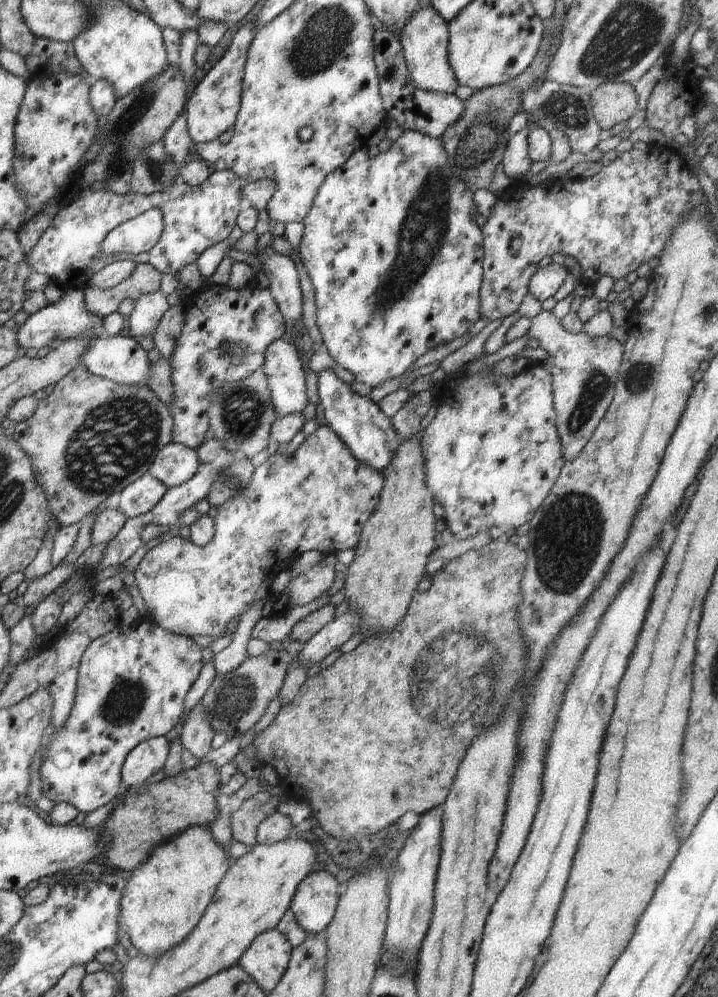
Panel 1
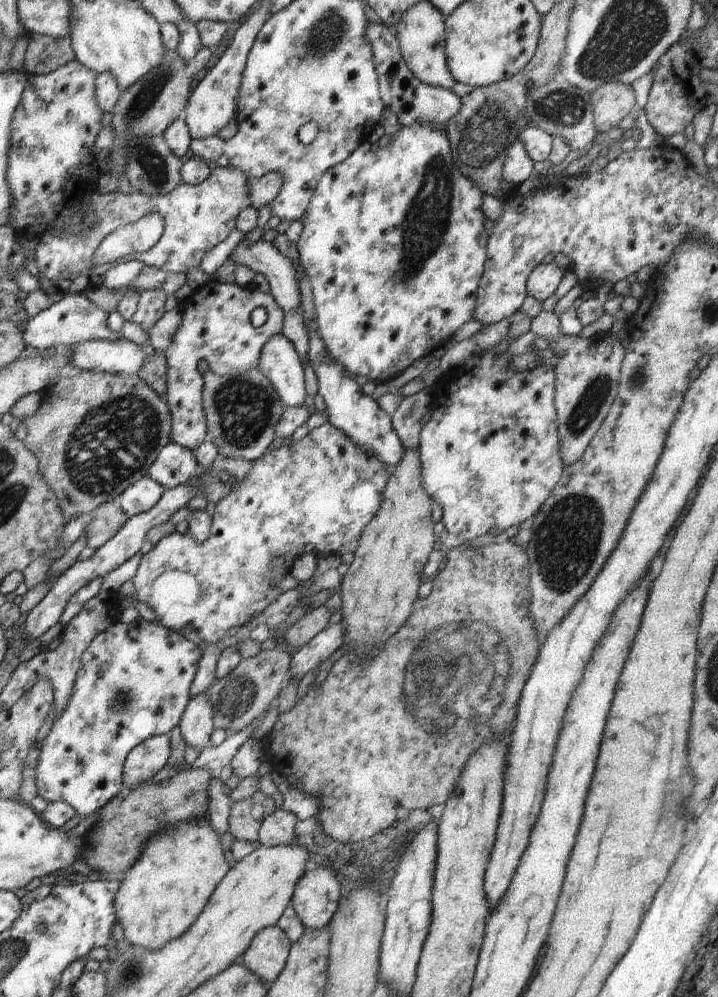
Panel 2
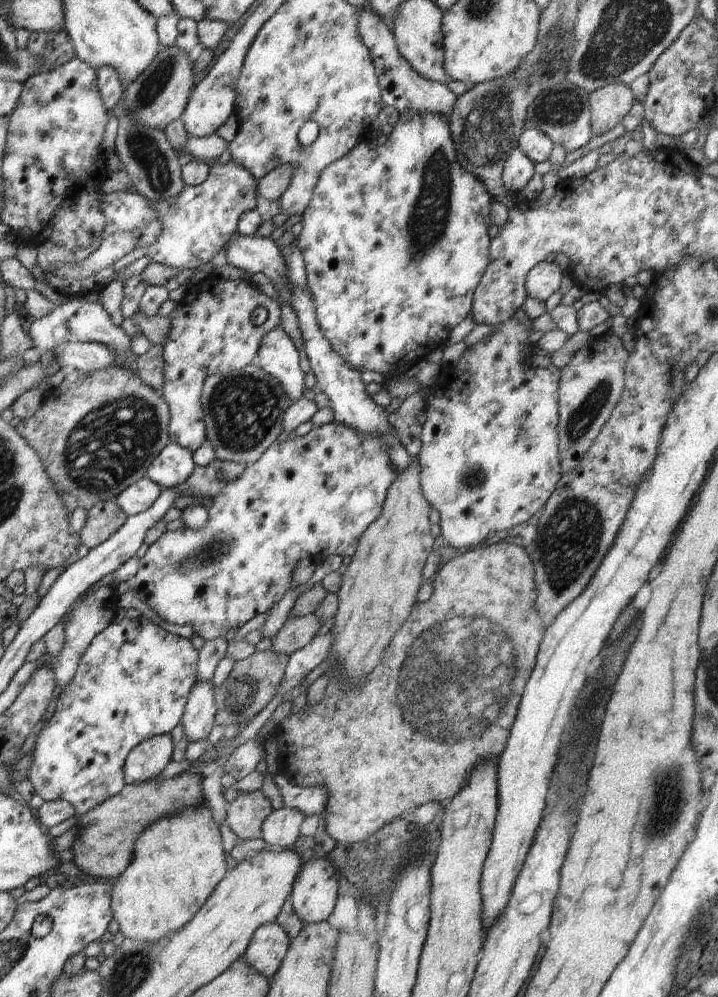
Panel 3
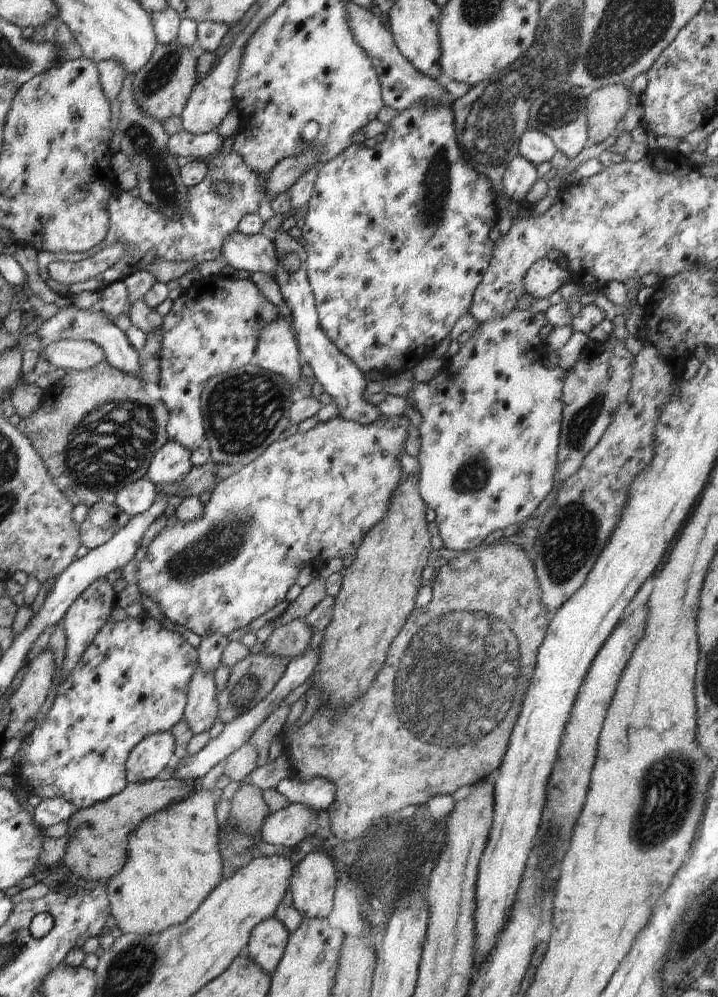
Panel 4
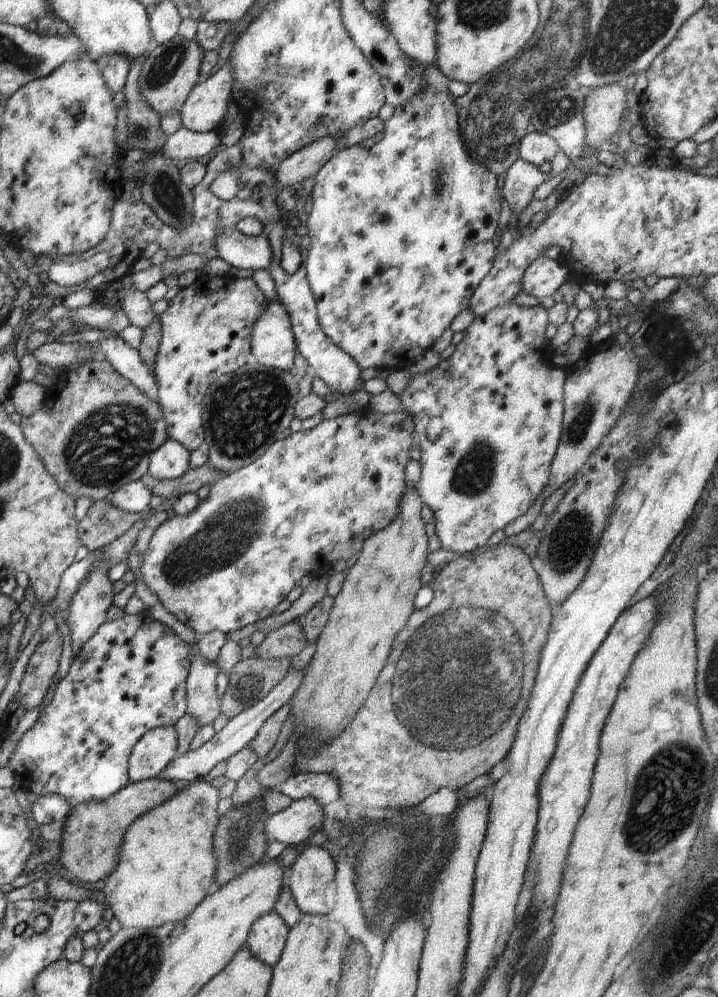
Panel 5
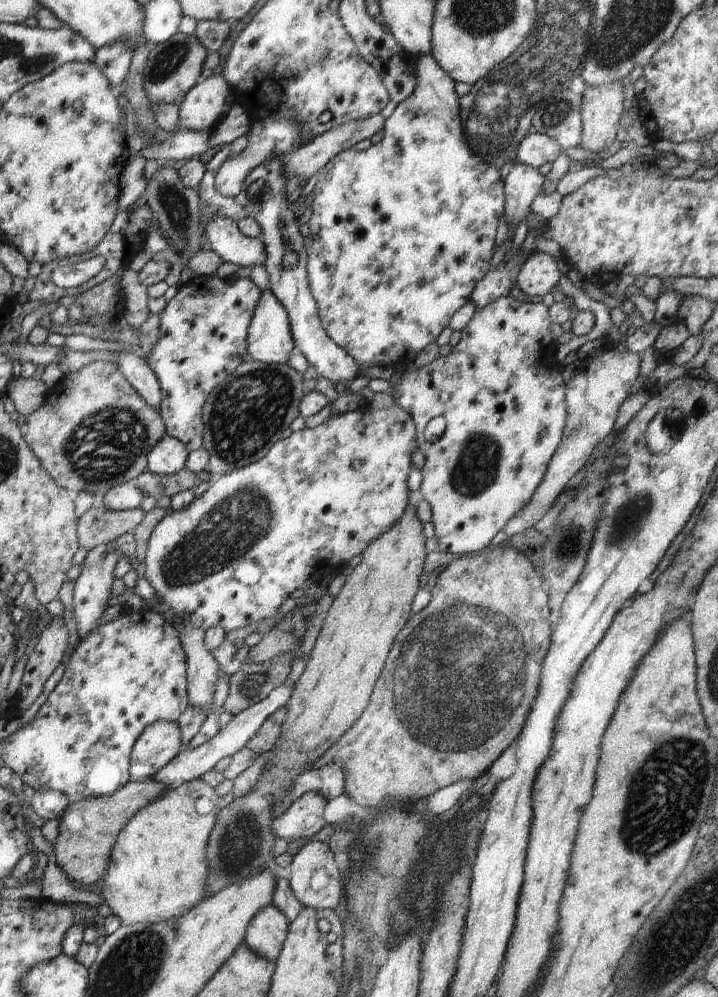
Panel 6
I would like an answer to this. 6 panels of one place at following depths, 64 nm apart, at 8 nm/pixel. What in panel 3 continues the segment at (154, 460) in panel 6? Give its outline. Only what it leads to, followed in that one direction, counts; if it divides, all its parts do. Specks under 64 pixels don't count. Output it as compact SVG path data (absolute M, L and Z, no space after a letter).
M170 442L148 468L147 478L163 489L174 489L188 480L196 468L193 453Z

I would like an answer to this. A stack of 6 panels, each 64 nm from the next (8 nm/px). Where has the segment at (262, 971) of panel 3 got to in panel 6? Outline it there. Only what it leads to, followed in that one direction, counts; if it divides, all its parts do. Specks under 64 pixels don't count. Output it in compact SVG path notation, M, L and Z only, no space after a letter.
M272 904L254 916L246 930L245 942L257 956L275 962L286 941L289 924Z

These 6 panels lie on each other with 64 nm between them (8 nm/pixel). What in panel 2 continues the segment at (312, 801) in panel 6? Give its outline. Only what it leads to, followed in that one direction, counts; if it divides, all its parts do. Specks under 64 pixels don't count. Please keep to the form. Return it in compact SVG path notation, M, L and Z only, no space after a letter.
M277 809L271 816L268 816L260 826L260 845L274 847L277 845L290 845L292 840L297 838L296 818L283 809Z

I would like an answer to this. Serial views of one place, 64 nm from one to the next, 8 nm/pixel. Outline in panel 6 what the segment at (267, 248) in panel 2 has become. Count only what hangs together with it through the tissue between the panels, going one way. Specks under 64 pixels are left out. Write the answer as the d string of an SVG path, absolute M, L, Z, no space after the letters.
M214 216L205 229L210 250L223 262L238 267L263 266L267 262L266 243L239 232L237 222L224 216Z

